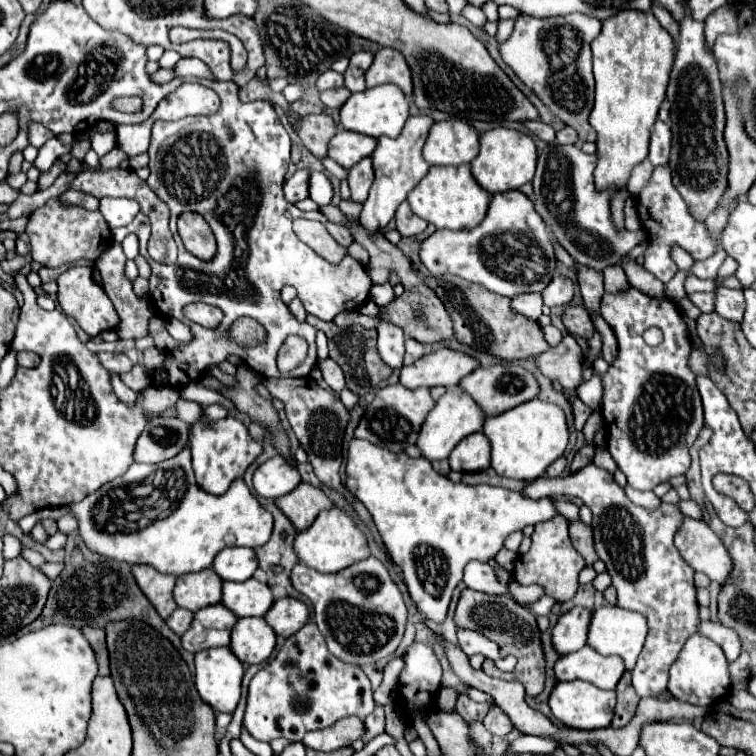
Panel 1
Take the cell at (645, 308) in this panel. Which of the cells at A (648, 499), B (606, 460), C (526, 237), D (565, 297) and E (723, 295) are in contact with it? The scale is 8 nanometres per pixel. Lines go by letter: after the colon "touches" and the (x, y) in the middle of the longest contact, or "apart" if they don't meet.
A: touches (638, 488)
B: touches (611, 455)
C: apart
D: apart
E: apart

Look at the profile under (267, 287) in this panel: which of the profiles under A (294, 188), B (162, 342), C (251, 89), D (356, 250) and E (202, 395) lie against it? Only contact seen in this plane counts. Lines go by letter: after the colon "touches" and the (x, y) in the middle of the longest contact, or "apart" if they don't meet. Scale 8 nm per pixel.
A: touches (284, 194)
B: touches (174, 349)
C: touches (253, 100)
D: touches (355, 259)
E: touches (189, 382)

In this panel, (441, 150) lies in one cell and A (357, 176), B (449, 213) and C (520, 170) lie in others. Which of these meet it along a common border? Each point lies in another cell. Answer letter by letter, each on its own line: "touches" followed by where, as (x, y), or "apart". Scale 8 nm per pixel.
A: apart
B: touches (451, 165)
C: touches (479, 149)

